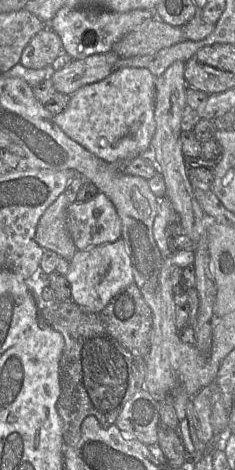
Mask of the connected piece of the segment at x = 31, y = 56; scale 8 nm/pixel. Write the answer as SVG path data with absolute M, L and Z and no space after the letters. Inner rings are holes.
M44 28L26 45L20 63L28 69L45 69L64 53L60 37L52 29Z

